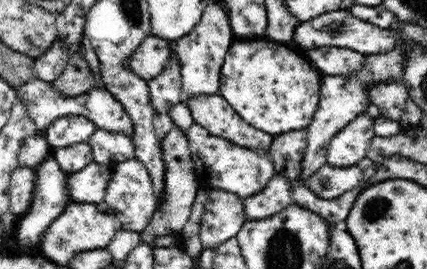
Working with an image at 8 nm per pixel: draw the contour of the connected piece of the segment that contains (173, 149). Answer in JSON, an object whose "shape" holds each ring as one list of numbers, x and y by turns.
{"shape":[[175,125,172,126,169,133,159,140,159,146,162,151,162,160,165,164,164,186,161,192,162,198,157,199,155,213,149,220,146,228,139,233,141,243,147,243,151,249,156,246,156,237,165,237,169,235,180,234,185,227,189,216,191,215,191,206,195,201,197,192,202,187,199,184,197,173,194,171,194,161,190,158,189,141,186,133,181,132]]}

